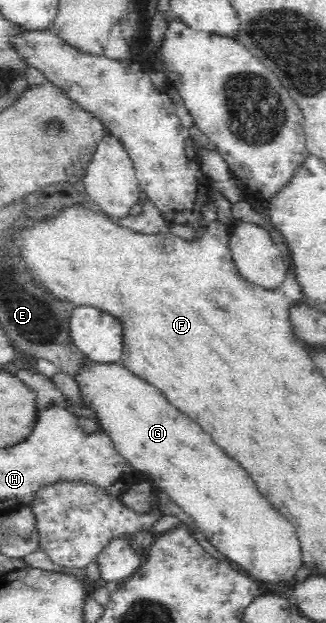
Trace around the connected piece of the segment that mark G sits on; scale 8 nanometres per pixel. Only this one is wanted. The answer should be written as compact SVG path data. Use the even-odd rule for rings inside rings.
M90 361L89 367L82 368L77 381L83 391L85 403L96 411L105 433L110 435L114 446L126 461L134 469L139 469L139 472L149 473L155 488L163 489L171 500L183 509L184 517L195 521L197 529L204 533L207 541L214 545L221 555L225 555L239 570L258 582L292 583L303 565L301 547L293 525L281 513L273 511L273 505L257 491L253 479L245 475L245 469L237 461L229 459L195 421L191 421L169 403L160 389L133 375L121 363L106 365Z

